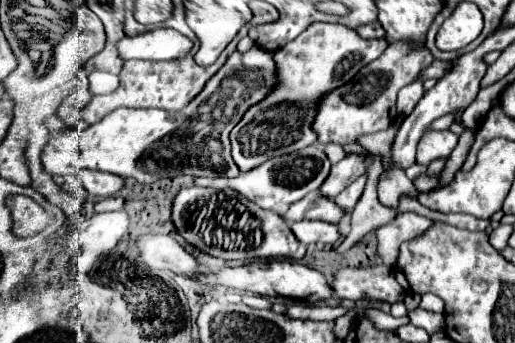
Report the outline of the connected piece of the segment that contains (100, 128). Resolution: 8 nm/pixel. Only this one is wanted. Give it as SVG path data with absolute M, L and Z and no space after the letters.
M252 47L246 53L234 51L226 65L208 79L204 89L182 109L176 113L162 111L162 109L116 109L114 113L106 115L102 121L90 125L86 131L66 129L54 133L48 145L42 151L42 165L52 171L52 167L86 167L98 171L112 171L122 177L134 177L138 183L154 183L164 177L176 175L208 175L208 177L234 177L240 173L236 163L230 157L230 131L240 123L248 107L266 99L272 89L276 87L276 63L272 59L272 51L264 47Z

